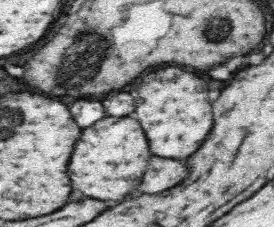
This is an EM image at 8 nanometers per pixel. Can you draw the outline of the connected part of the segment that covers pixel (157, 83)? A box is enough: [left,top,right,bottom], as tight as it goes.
[133,66,213,160]

